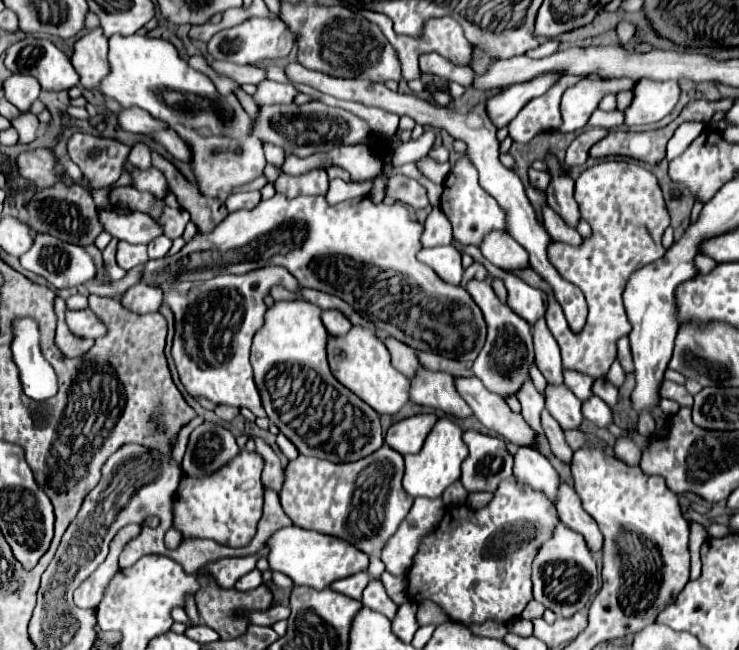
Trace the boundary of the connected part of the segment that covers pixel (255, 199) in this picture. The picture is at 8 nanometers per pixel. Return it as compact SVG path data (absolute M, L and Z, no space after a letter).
M246 191L246 193L236 193L228 197L226 207L228 211L238 211L238 209L254 209L260 203L260 191Z

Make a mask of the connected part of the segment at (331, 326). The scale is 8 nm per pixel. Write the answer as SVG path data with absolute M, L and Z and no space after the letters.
M336 309L322 311L322 323L324 323L324 327L328 329L330 335L344 335L352 327L350 319L346 315L342 315L340 311L336 311Z

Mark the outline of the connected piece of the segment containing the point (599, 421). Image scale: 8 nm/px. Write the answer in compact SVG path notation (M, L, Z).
M594 395L586 399L586 403L582 403L582 415L592 423L596 423L598 427L606 427L612 423L610 407L600 397L594 397Z

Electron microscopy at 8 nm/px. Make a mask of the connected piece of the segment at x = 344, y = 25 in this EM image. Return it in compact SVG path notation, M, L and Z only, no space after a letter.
M280 1L280 19L286 21L294 33L298 33L298 49L302 51L302 65L306 65L306 69L342 79L368 79L374 83L384 83L390 79L402 81L398 53L382 35L380 27L362 15L338 5L322 7L306 5L306 1L290 5Z

